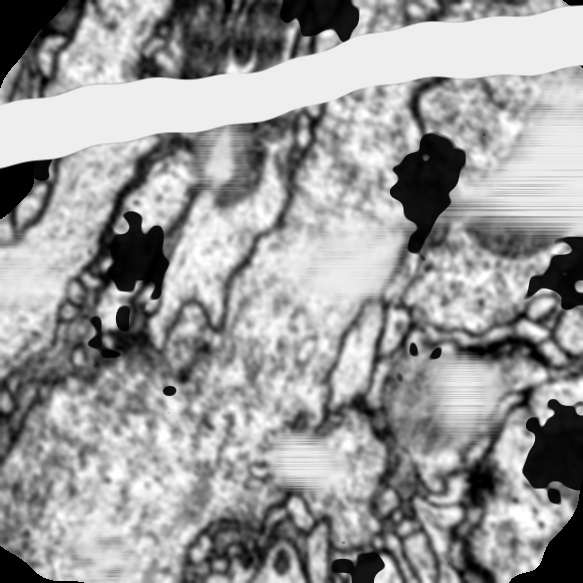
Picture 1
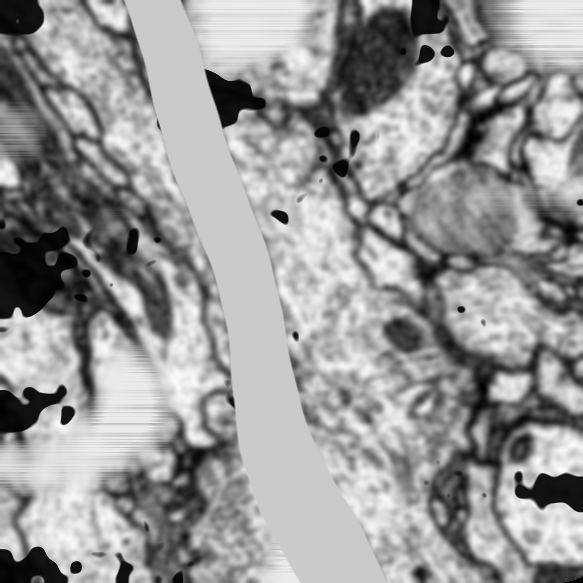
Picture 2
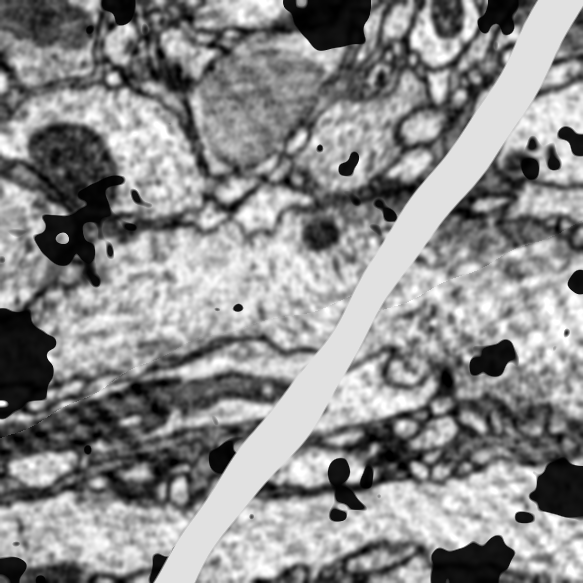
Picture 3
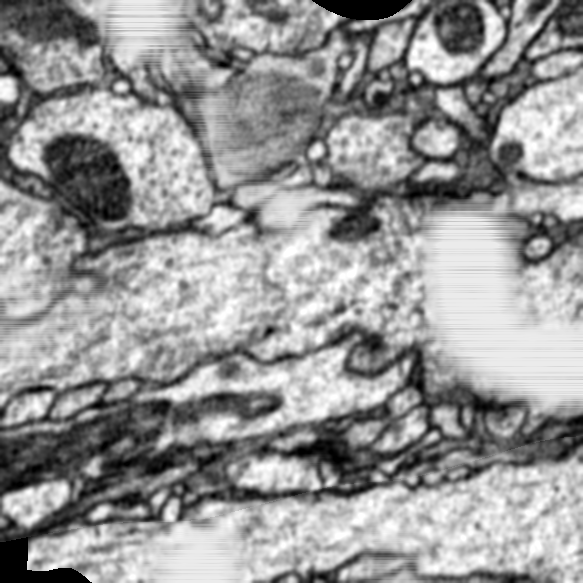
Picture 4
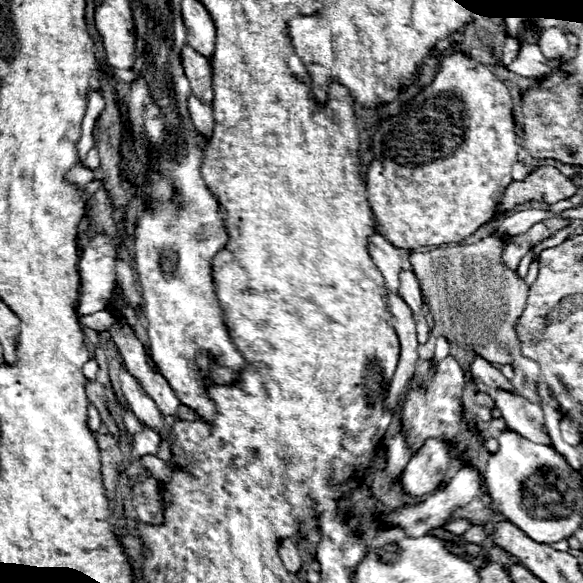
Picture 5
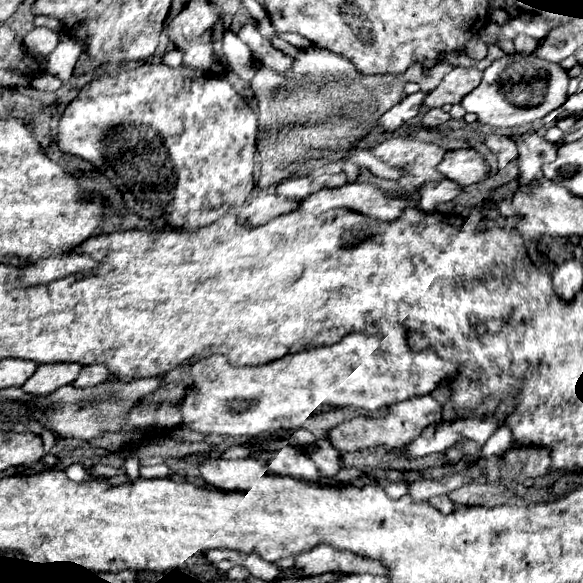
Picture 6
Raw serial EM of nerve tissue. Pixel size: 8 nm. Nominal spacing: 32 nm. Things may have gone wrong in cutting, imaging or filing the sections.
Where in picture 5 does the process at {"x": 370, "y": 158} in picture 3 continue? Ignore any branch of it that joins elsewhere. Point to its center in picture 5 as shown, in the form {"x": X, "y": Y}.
{"x": 438, "y": 409}

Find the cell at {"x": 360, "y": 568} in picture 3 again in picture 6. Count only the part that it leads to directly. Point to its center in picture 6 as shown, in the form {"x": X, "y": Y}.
{"x": 322, "y": 560}

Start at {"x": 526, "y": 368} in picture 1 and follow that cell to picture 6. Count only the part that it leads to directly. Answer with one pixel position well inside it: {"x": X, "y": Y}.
{"x": 268, "y": 57}

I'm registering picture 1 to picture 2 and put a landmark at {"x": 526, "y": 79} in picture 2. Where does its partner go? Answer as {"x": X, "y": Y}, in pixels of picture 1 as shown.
{"x": 570, "y": 358}

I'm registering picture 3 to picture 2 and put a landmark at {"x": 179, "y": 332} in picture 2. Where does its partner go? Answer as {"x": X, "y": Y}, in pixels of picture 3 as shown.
{"x": 284, "y": 376}

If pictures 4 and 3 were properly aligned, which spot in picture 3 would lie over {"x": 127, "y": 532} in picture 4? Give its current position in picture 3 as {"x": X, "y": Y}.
{"x": 108, "y": 500}

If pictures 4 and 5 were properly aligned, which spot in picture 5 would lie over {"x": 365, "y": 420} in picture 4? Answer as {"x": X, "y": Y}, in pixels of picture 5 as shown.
{"x": 145, "y": 356}

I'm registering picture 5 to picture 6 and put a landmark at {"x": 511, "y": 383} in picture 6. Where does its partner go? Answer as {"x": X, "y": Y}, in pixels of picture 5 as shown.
{"x": 216, "y": 481}

